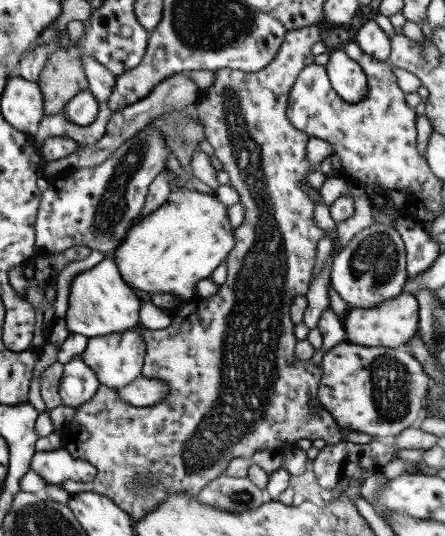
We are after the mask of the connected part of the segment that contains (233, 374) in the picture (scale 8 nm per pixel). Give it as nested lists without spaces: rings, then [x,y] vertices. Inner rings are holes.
[[[317,24],[312,26],[305,26],[304,28],[298,30],[292,30],[287,34],[287,37],[285,38],[285,44],[280,49],[276,61],[270,67],[266,67],[266,70],[260,70],[260,72],[254,72],[254,74],[248,74],[248,72],[244,72],[244,70],[234,70],[234,68],[222,69],[217,72],[218,80],[216,80],[216,84],[214,84],[212,88],[204,90],[203,96],[198,101],[198,104],[200,104],[200,108],[198,108],[198,113],[200,113],[200,118],[204,123],[204,127],[206,127],[207,139],[209,140],[209,142],[212,142],[214,146],[216,146],[216,152],[218,152],[218,158],[224,163],[225,166],[224,169],[229,173],[231,179],[230,184],[234,188],[237,188],[240,191],[240,194],[242,195],[242,205],[246,211],[245,221],[241,224],[240,227],[236,229],[237,246],[234,247],[234,250],[231,253],[230,258],[228,258],[227,260],[228,279],[222,285],[220,292],[216,296],[212,296],[206,299],[197,298],[195,300],[190,301],[189,318],[184,318],[182,314],[176,315],[174,324],[172,324],[170,328],[166,328],[166,330],[152,330],[150,328],[141,326],[142,334],[146,339],[146,343],[148,343],[148,355],[146,357],[145,372],[143,373],[143,375],[147,376],[148,378],[159,378],[168,381],[170,383],[170,386],[172,387],[169,398],[167,398],[164,402],[161,402],[160,404],[157,404],[156,406],[152,407],[134,406],[131,402],[128,402],[123,397],[123,394],[119,391],[119,389],[110,388],[107,384],[102,384],[100,390],[95,394],[95,397],[90,402],[84,404],[84,406],[79,407],[77,409],[75,417],[70,422],[67,422],[64,425],[62,431],[60,431],[62,438],[62,446],[64,448],[67,448],[76,458],[81,458],[82,460],[87,460],[88,462],[91,462],[99,470],[99,475],[94,480],[92,480],[92,482],[78,482],[77,480],[69,480],[62,483],[61,486],[69,493],[74,495],[83,492],[99,492],[100,494],[105,494],[106,496],[113,498],[124,510],[129,511],[129,513],[132,514],[134,518],[141,519],[144,518],[149,512],[156,510],[169,496],[172,496],[174,493],[181,493],[182,491],[188,491],[189,493],[200,494],[214,479],[226,474],[230,466],[230,463],[234,459],[240,457],[246,457],[251,459],[252,456],[256,456],[258,452],[264,452],[264,450],[271,450],[272,452],[276,453],[283,451],[285,453],[288,453],[291,449],[294,449],[296,443],[298,441],[301,441],[302,439],[325,440],[325,442],[328,445],[345,441],[343,440],[343,432],[350,430],[348,428],[342,428],[337,423],[333,415],[330,414],[330,411],[325,406],[323,406],[323,404],[320,405],[321,411],[318,413],[314,413],[312,406],[310,406],[312,398],[316,397],[320,401],[319,392],[321,389],[321,382],[325,378],[325,370],[322,363],[318,367],[318,365],[314,364],[314,362],[311,360],[302,360],[301,358],[297,357],[298,353],[297,350],[298,350],[298,344],[300,344],[300,339],[298,339],[298,336],[296,336],[296,330],[294,330],[294,328],[296,328],[296,324],[292,322],[292,314],[290,314],[290,312],[292,312],[292,306],[294,306],[294,300],[296,300],[298,296],[307,296],[307,294],[310,292],[311,285],[313,284],[312,278],[314,278],[314,268],[316,268],[316,264],[318,264],[318,244],[320,244],[320,240],[322,240],[322,238],[324,238],[324,234],[326,234],[326,231],[320,228],[320,226],[316,224],[316,220],[314,220],[314,212],[316,212],[316,205],[318,204],[316,204],[316,201],[314,201],[314,199],[310,197],[309,192],[305,190],[305,186],[307,185],[306,181],[308,180],[308,172],[310,172],[310,168],[314,167],[314,164],[310,162],[309,159],[309,144],[311,142],[311,137],[310,134],[307,134],[306,132],[304,132],[304,130],[298,130],[298,128],[294,126],[293,120],[289,117],[288,114],[290,106],[290,98],[293,97],[294,85],[297,84],[298,80],[301,78],[301,75],[307,70],[308,67],[313,66],[317,63],[317,56],[314,55],[314,52],[312,52],[312,50],[314,50],[314,46],[316,46],[316,44],[318,44],[320,40],[322,40],[322,34],[320,34],[320,27]],[[141,474],[143,474],[143,476],[147,476],[147,486],[151,488],[151,491],[148,491],[147,493],[134,493],[133,490],[131,489],[131,486],[139,482],[139,476],[141,476]]]

